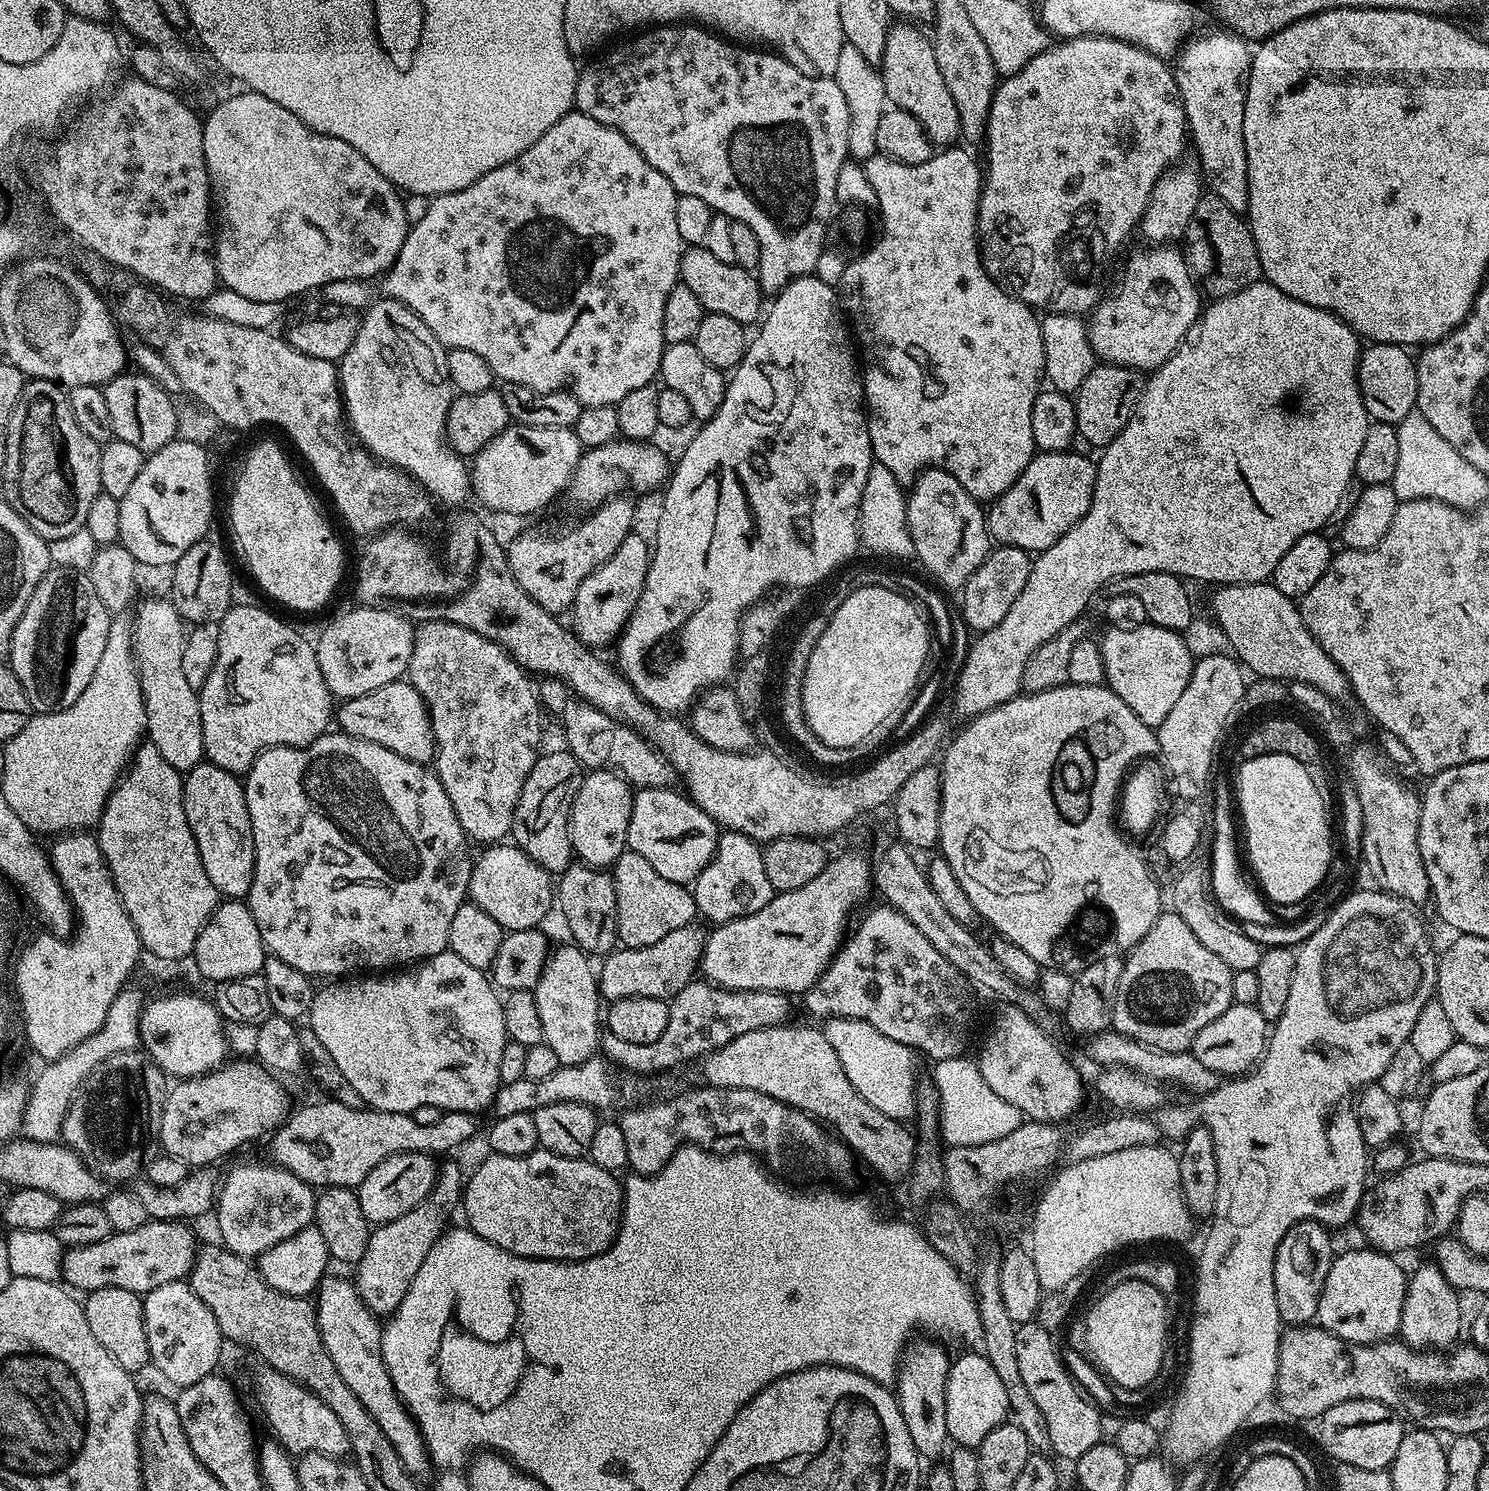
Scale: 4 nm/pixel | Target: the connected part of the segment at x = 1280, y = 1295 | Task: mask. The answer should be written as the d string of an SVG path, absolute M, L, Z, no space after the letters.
M1304 1221L1295 1224L1278 1246L1274 1262L1274 1288L1279 1316L1285 1325L1304 1326L1315 1319L1321 1288L1334 1259L1327 1232L1316 1221Z

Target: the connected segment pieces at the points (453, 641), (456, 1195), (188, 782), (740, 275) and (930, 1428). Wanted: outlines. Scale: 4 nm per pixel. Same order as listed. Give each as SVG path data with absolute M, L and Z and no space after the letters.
M425 619L425 624L415 629L414 650L410 654L408 663L407 679L422 694L424 705L428 708L428 713L432 719L432 733L436 739L436 755L434 757L434 771L436 777L442 782L446 794L452 803L454 814L462 826L464 835L469 841L480 843L480 846L491 846L503 841L511 833L512 819L518 798L522 794L522 786L526 786L526 778L530 778L530 770L534 770L534 762L542 754L540 748L540 712L542 705L538 699L537 689L531 684L529 673L521 668L500 645L493 640L487 640L482 634L478 634L469 628L463 628L457 624L451 624L449 620Z
M441 1163L436 1185L425 1200L418 1202L414 1210L402 1214L402 1218L377 1224L369 1231L366 1254L362 1254L354 1266L354 1283L362 1302L376 1317L391 1316L402 1298L406 1298L406 1290L410 1290L410 1282L414 1282L414 1274L418 1274L426 1254L430 1254L437 1238L443 1236L453 1223L452 1211L461 1207L465 1183L466 1172L458 1165Z
M202 762L191 768L184 776L184 805L186 822L190 822L190 830L198 842L198 854L202 858L202 866L206 866L206 874L210 882L214 882L221 897L247 897L254 874L254 838L241 777L235 772L222 770L222 766Z
M688 246L683 249L680 258L680 280L690 286L690 291L694 293L694 298L698 298L705 313L726 314L726 318L734 318L734 322L745 326L751 326L752 323L755 325L761 319L762 293L759 279L747 268L714 258L714 254L710 254L710 250L703 246Z
M932 1338L924 1339L928 1340L913 1339L905 1347L894 1381L894 1392L900 1401L906 1430L910 1430L910 1442L914 1442L921 1457L928 1458L938 1455L940 1451L943 1453L944 1443L950 1440L946 1430L946 1386L950 1355L940 1345L943 1343Z

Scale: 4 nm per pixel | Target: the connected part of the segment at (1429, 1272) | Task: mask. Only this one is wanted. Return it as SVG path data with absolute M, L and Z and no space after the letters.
M1435 1262L1418 1265L1408 1276L1399 1339L1411 1348L1421 1350L1444 1350L1455 1345L1460 1336L1460 1299L1461 1293L1450 1282L1446 1282Z

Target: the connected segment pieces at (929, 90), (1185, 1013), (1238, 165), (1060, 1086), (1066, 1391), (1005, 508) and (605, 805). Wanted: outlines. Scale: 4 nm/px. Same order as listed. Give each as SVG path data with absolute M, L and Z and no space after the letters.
M896 23L888 29L882 61L887 103L906 110L906 114L914 114L914 118L922 122L933 145L955 145L961 139L958 106L954 106L954 98L950 95L950 90L946 90L946 78L942 78L942 70L938 70L938 58L933 41L929 37L927 40L916 29L919 27L915 23Z
M1171 910L1161 911L1160 917L1146 930L1146 934L1130 949L1124 960L1122 978L1118 982L1118 994L1114 998L1112 1028L1123 1036L1134 1038L1151 1048L1163 1052L1186 1052L1191 1049L1194 1038L1202 1026L1214 1022L1233 1004L1231 968L1217 958L1194 934L1190 926Z
M1219 31L1193 35L1175 57L1174 75L1188 119L1190 144L1196 147L1195 159L1207 191L1222 198L1230 210L1244 214L1248 211L1248 167L1242 126L1250 44L1232 32Z
M1003 1005L982 1046L977 1064L994 1094L1017 1106L1027 1119L1062 1124L1082 1104L1084 1084L1075 1066L1021 1008Z
M1039 1322L1021 1324L1016 1329L1016 1349L1018 1350L1018 1371L1022 1382L1034 1398L1035 1405L1046 1418L1046 1430L1050 1434L1051 1451L1068 1462L1075 1462L1090 1446L1101 1443L1100 1417L1098 1410L1082 1393L1076 1392L1076 1384L1060 1361L1053 1333L1047 1332Z
M1037 451L1022 474L986 508L989 537L997 545L1021 548L1029 554L1045 552L1086 514L1093 498L1096 463L1072 451Z
M607 768L589 771L572 803L568 829L572 831L572 851L592 868L611 869L628 848L628 831L634 792L618 772Z

